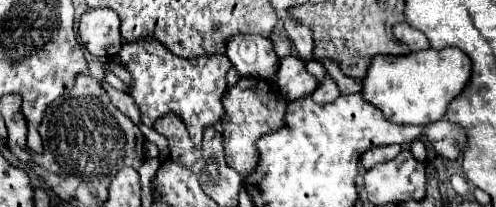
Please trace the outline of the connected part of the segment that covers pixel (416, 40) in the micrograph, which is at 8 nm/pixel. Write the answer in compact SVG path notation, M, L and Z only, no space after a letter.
M398 23L394 27L394 35L398 41L406 43L410 47L410 51L422 51L430 47L430 41L426 39L426 35L414 27L410 27L408 23Z

